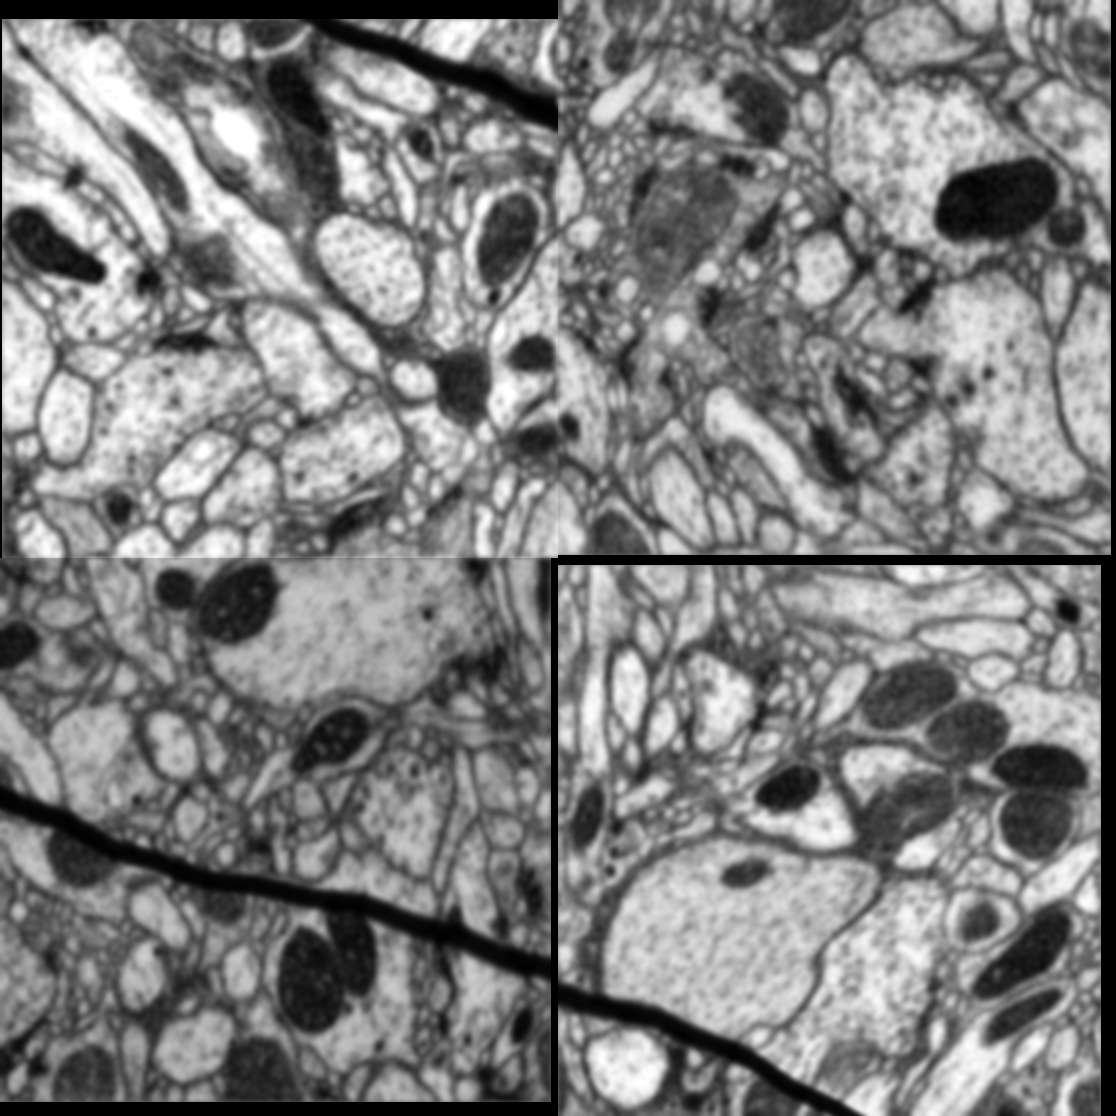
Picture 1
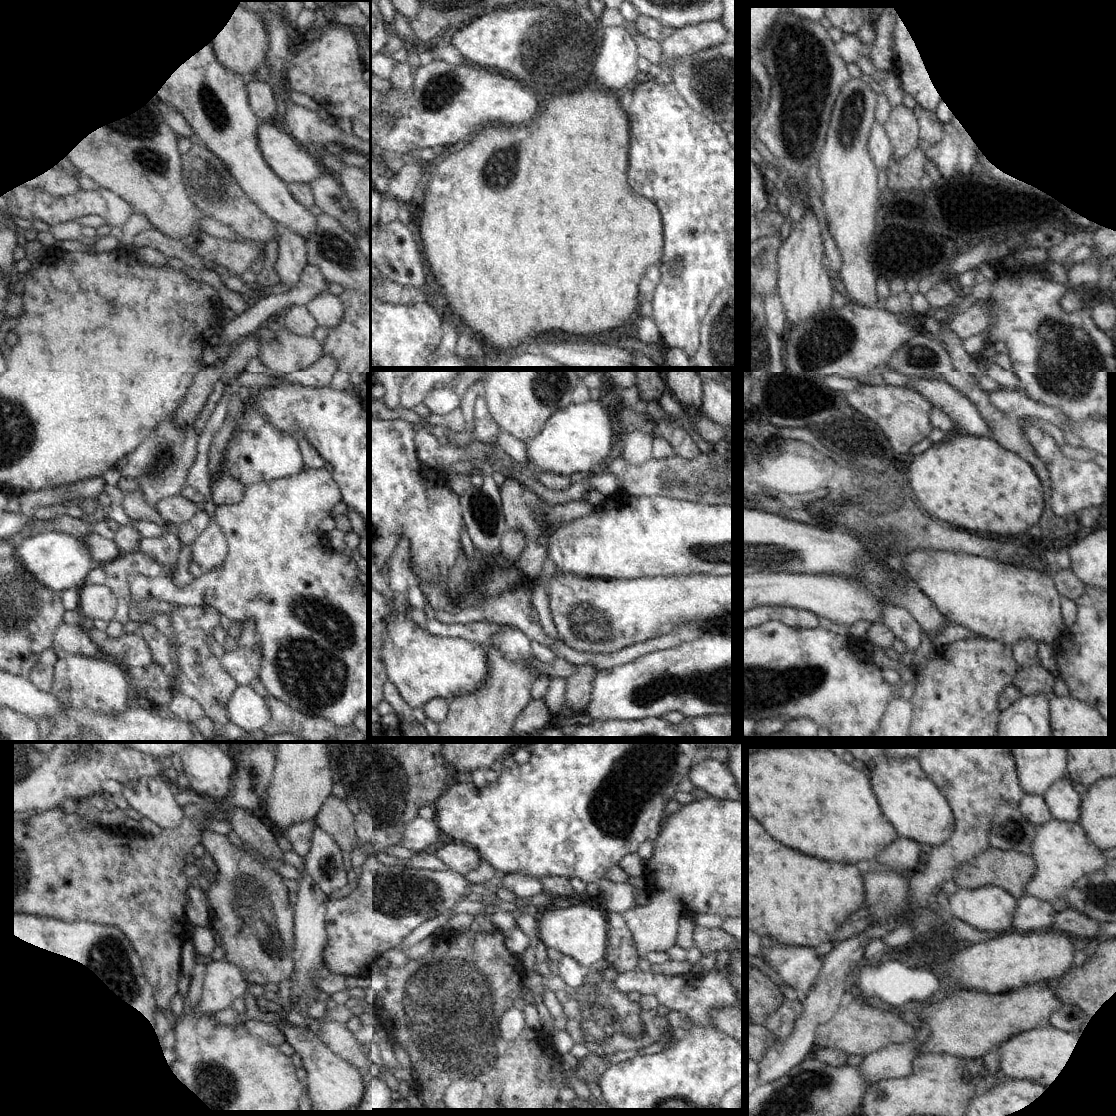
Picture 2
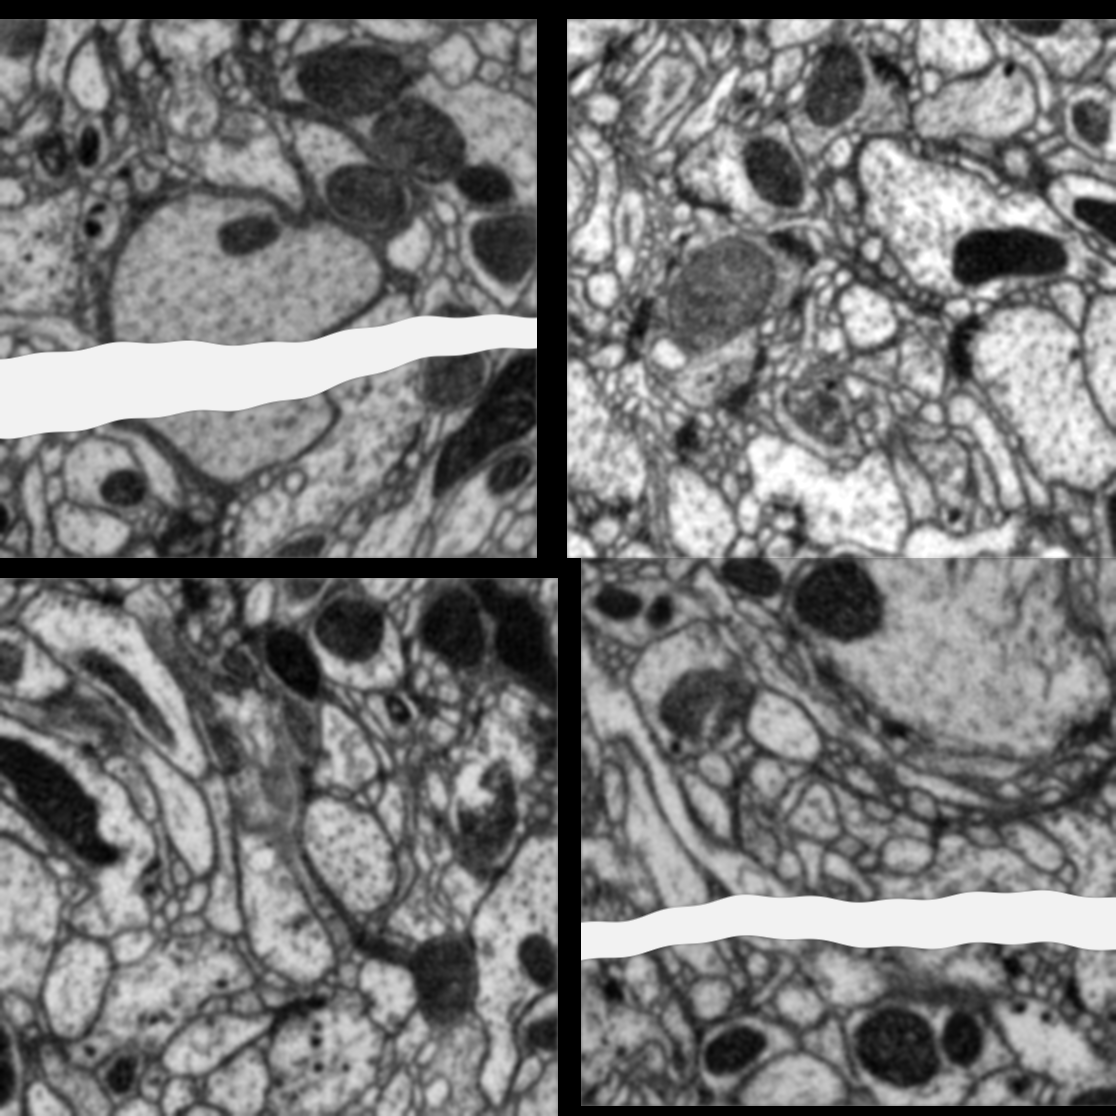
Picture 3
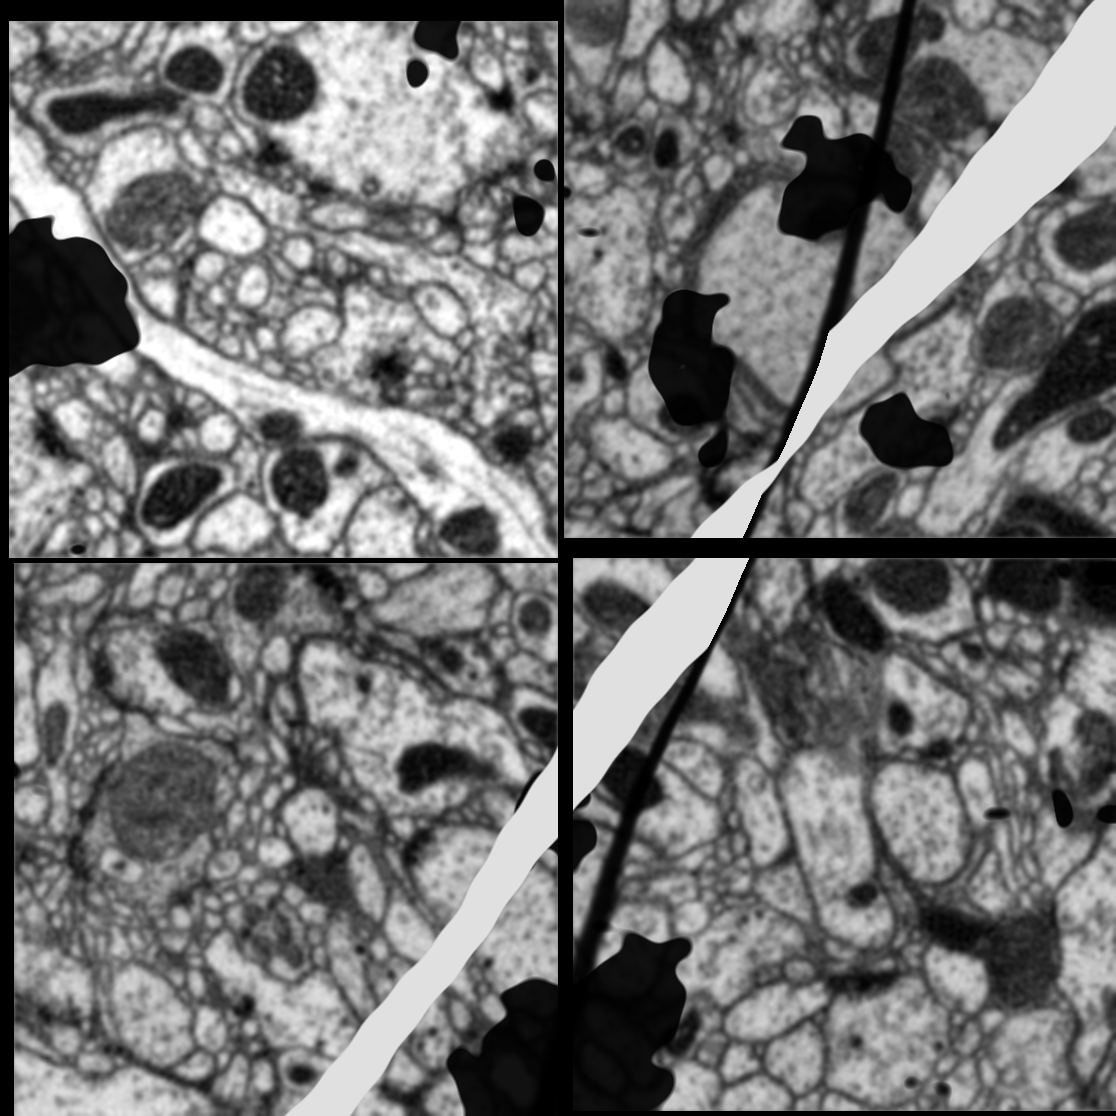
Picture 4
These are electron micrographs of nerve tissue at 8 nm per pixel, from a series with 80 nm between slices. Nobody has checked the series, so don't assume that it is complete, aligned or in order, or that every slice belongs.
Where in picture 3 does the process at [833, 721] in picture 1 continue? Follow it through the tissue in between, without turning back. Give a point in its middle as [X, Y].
[317, 36]

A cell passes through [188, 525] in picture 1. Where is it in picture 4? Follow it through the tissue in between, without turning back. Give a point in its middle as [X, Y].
[738, 1062]

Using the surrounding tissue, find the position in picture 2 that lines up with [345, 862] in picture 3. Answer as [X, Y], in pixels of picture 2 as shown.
[980, 496]

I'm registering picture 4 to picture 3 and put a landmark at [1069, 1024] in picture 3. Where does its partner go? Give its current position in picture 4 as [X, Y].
[453, 448]

